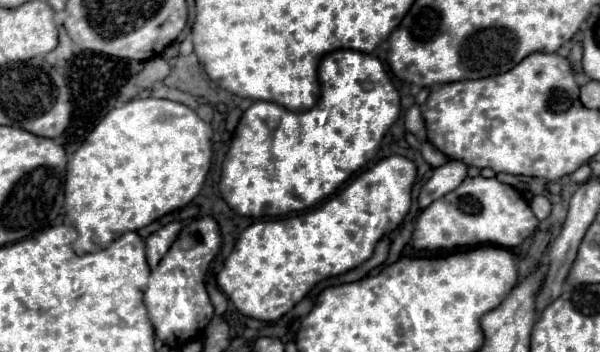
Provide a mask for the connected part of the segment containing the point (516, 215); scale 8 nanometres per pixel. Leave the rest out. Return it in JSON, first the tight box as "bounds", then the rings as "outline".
{"bounds":[412,178,538,250],"outline":[[[466,178],[456,190],[424,208],[416,220],[412,244],[416,250],[454,250],[466,246],[520,246],[536,228],[538,218],[532,214],[524,196],[496,178]]]}

